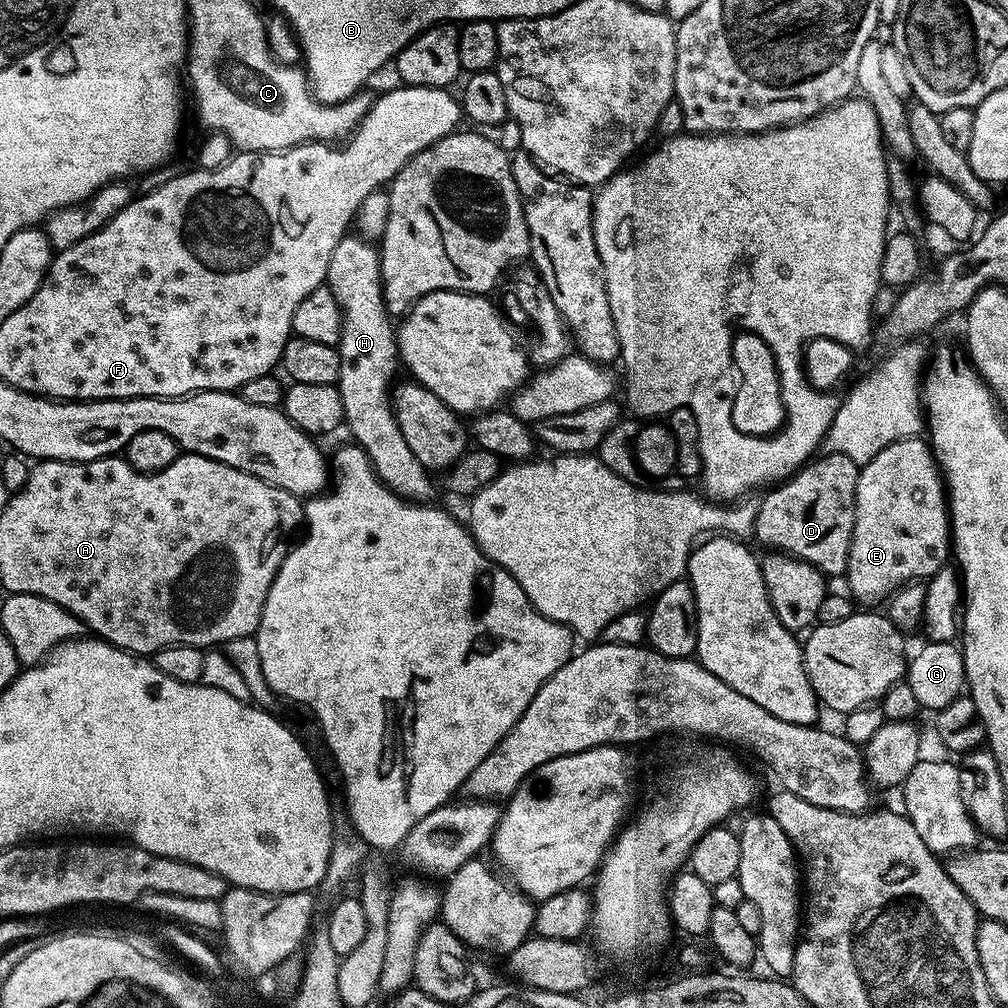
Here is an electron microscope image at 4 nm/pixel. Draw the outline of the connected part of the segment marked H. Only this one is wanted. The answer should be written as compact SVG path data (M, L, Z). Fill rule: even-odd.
M346 234L330 254L327 291L340 308L340 379L338 387L346 428L352 431L351 439L363 448L381 482L397 496L409 502L431 501L432 484L428 481L429 469L418 462L416 452L406 446L402 432L398 430L396 416L392 413L390 389L392 375L398 368L398 336L388 322L389 313L384 306L384 292L380 279L379 259L340 260L346 250L352 256L360 256L368 244L353 234Z

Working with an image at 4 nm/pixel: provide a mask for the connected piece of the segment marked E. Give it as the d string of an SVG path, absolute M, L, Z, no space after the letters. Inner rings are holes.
M920 438L886 446L856 477L856 521L846 573L849 590L860 600L880 600L905 582L920 578L916 576L935 576L949 556L946 489L931 448Z

